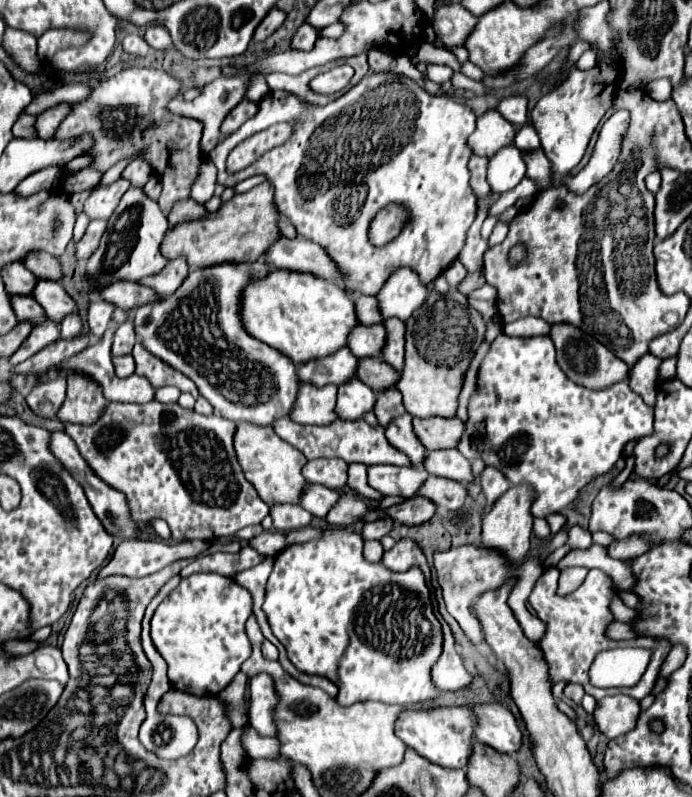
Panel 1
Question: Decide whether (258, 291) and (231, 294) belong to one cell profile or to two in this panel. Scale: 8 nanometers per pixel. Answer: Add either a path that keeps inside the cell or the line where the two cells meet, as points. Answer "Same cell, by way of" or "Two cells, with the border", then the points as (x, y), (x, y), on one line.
Two cells, with the border (273, 268), (266, 278), (253, 282), (245, 288), (242, 295), (240, 315), (249, 334), (268, 344), (272, 349), (286, 354), (293, 363)

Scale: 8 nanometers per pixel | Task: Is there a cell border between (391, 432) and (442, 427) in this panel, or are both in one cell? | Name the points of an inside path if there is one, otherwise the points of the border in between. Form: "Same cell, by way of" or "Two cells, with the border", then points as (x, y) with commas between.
Two cells, with the border (412, 417), (412, 425), (414, 426), (415, 434), (420, 438), (420, 441), (424, 445), (426, 445), (427, 450), (429, 452)

